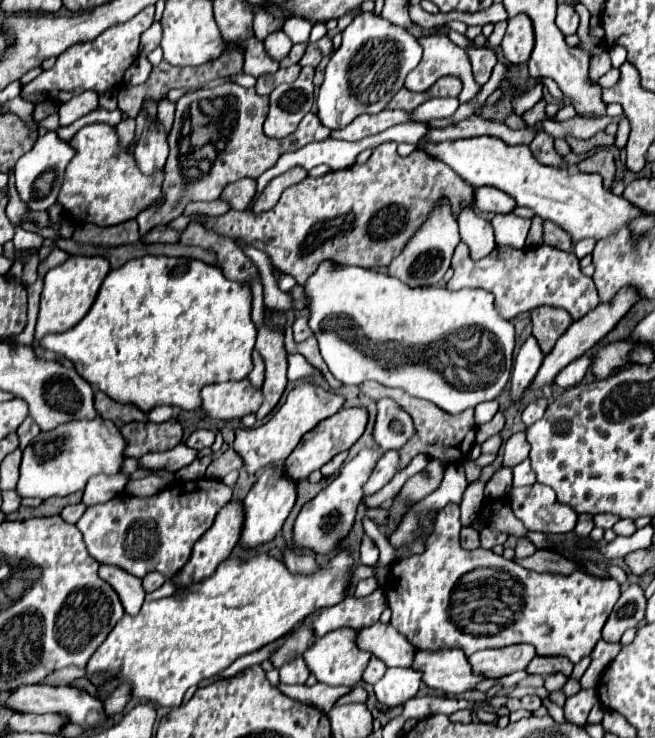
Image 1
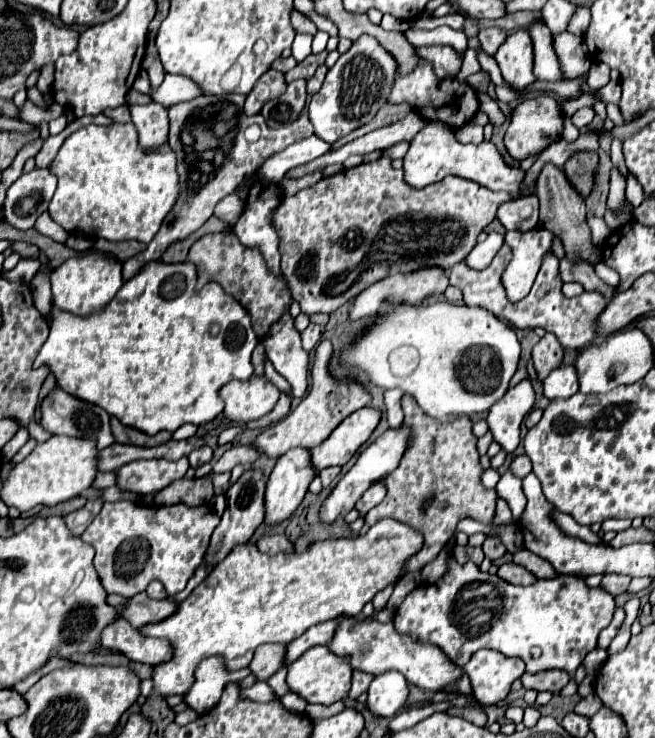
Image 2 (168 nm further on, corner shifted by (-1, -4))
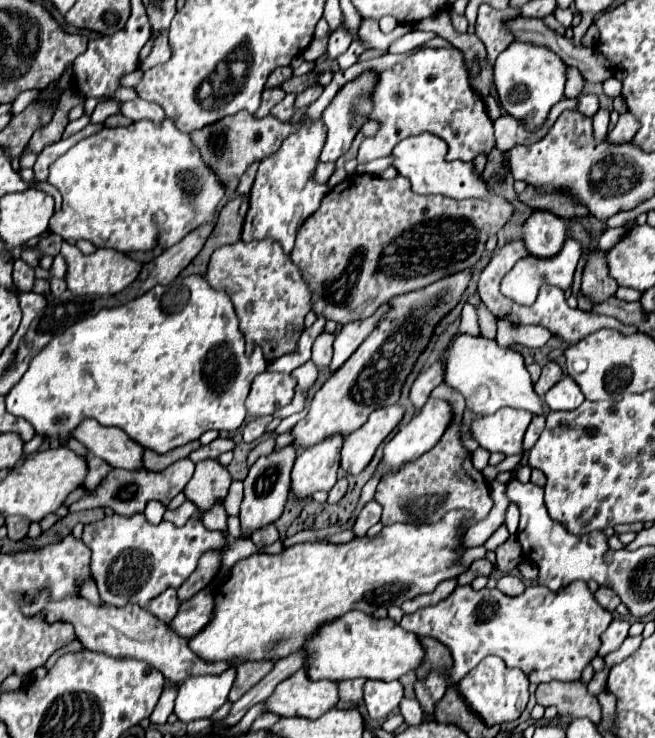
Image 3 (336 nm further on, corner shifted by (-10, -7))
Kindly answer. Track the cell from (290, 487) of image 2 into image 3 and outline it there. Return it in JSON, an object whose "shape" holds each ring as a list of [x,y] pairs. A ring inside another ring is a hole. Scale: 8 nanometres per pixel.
{"shape":[[[333,434],[315,446],[305,448],[291,472],[291,492],[297,498],[311,496],[317,490],[331,490],[337,482],[337,470],[341,460],[343,434]]]}

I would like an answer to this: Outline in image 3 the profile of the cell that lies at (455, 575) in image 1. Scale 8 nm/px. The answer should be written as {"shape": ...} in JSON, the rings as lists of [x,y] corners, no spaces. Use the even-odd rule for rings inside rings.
{"shape":[[[573,582],[559,594],[541,586],[529,586],[521,596],[513,598],[497,588],[475,592],[471,586],[457,586],[443,602],[405,614],[399,622],[401,628],[419,636],[437,638],[453,656],[451,668],[431,670],[425,680],[413,684],[423,710],[423,722],[433,722],[435,706],[445,696],[447,688],[459,684],[469,670],[491,654],[505,660],[507,668],[523,670],[531,684],[579,680],[583,668],[597,656],[601,644],[599,636],[607,630],[611,620],[613,616],[605,608],[599,608],[585,582]]]}

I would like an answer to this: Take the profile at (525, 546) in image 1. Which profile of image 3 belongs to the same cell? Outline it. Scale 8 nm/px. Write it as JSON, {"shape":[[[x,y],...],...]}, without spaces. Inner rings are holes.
{"shape":[[[441,384],[431,392],[431,398],[443,398],[443,400],[451,402],[455,406],[455,420],[433,450],[425,452],[417,460],[403,464],[397,472],[389,472],[381,478],[377,492],[375,492],[375,500],[383,508],[381,522],[385,526],[395,524],[395,522],[431,524],[431,522],[441,520],[445,516],[445,512],[449,512],[453,508],[471,510],[475,514],[471,524],[475,524],[477,520],[483,520],[493,506],[487,480],[483,478],[483,474],[479,470],[473,468],[471,454],[461,446],[459,424],[461,424],[461,414],[465,408],[463,396],[459,396],[459,392],[451,392],[451,388],[447,388],[447,384]]]}

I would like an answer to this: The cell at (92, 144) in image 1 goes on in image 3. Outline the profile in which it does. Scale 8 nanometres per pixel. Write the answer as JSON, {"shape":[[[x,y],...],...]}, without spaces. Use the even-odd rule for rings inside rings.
{"shape":[[[165,118],[161,124],[153,120],[137,120],[127,128],[101,128],[97,134],[83,138],[71,146],[49,168],[47,182],[63,196],[63,206],[49,220],[49,230],[63,240],[89,240],[95,248],[111,248],[121,254],[145,252],[161,244],[169,248],[183,240],[195,228],[215,220],[219,202],[225,196],[223,182],[203,164],[199,150],[189,134],[175,126],[175,118]],[[199,180],[201,190],[195,194],[193,184]]]}

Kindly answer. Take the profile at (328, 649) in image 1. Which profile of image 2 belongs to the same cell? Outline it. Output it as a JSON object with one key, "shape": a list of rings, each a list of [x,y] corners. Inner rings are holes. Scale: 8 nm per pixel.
{"shape":[[[316,645],[314,649],[308,649],[306,653],[302,653],[302,657],[298,661],[292,661],[288,665],[286,681],[290,685],[290,691],[304,697],[308,703],[330,705],[334,701],[348,697],[352,671],[354,669],[350,669],[350,657],[334,657],[334,653],[330,653],[328,645]]]}

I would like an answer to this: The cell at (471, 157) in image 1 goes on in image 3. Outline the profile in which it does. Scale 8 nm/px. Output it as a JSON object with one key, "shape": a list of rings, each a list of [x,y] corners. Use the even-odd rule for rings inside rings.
{"shape":[[[419,134],[419,136],[409,136],[407,140],[401,140],[395,148],[393,148],[393,166],[399,172],[399,176],[409,178],[411,182],[411,190],[415,194],[441,194],[447,198],[455,198],[455,200],[463,200],[469,196],[475,198],[487,198],[489,196],[489,184],[483,182],[481,174],[475,174],[473,164],[471,162],[447,162],[445,154],[447,154],[447,144],[443,144],[443,140],[439,140],[439,136],[435,134]]]}

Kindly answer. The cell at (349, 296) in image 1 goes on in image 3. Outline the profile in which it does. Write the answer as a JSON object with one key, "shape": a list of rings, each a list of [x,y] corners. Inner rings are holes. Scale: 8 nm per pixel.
{"shape":[[[459,336],[457,342],[451,342],[443,352],[447,356],[445,364],[445,382],[459,390],[475,414],[495,414],[499,408],[521,408],[533,416],[543,416],[543,400],[535,394],[531,376],[523,364],[523,356],[511,348],[497,346],[495,340],[483,336]]]}

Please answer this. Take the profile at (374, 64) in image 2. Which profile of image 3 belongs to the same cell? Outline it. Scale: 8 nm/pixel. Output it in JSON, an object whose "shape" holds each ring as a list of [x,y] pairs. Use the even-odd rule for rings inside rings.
{"shape":[[[365,72],[357,80],[345,84],[337,92],[333,102],[325,108],[323,122],[327,126],[327,142],[325,142],[323,152],[321,152],[321,162],[335,162],[339,156],[343,156],[349,150],[355,134],[359,132],[363,122],[367,122],[367,114],[371,112],[371,92],[375,88],[375,80],[377,80],[377,76],[373,72]]]}

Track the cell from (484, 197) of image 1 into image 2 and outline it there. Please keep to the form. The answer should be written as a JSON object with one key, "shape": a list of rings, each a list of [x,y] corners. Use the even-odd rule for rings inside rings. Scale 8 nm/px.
{"shape":[[[518,197],[514,201],[506,201],[498,207],[496,219],[506,229],[516,229],[516,231],[530,231],[538,227],[538,197]]]}

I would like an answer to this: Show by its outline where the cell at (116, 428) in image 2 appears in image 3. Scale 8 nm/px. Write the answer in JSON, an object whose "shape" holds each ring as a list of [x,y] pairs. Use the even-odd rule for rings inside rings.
{"shape":[[[199,440],[191,442],[191,444],[185,444],[185,446],[179,446],[167,454],[155,454],[151,450],[145,450],[145,456],[143,456],[143,462],[145,462],[145,468],[151,470],[151,472],[161,472],[163,468],[171,466],[173,462],[181,460],[181,458],[187,458],[193,450],[197,450],[201,446]]]}

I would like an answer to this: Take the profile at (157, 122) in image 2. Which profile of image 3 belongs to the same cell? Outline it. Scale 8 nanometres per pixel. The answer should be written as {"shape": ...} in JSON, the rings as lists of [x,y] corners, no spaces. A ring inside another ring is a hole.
{"shape":[[[135,98],[135,100],[129,100],[129,102],[121,102],[119,114],[123,114],[129,120],[149,118],[153,122],[161,122],[165,118],[165,112],[163,112],[163,108],[159,108],[159,104],[147,102],[147,100],[141,100],[141,98]]]}

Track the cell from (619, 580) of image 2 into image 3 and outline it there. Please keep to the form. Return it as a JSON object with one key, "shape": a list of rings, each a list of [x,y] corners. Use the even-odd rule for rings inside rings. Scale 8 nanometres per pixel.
{"shape":[[[601,586],[593,596],[595,596],[595,600],[597,600],[605,610],[609,610],[609,612],[615,612],[615,608],[619,606],[619,596],[617,596],[611,588]]]}

